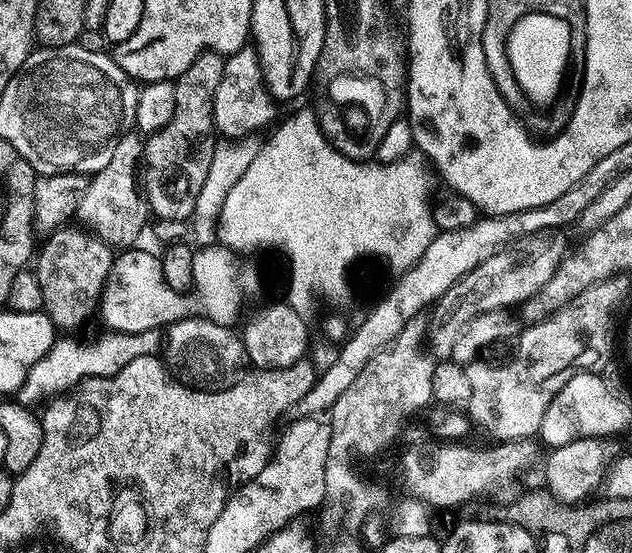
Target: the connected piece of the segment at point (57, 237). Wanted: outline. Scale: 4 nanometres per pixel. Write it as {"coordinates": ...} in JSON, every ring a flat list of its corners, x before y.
{"coordinates":[[70,228,57,229,43,240,46,241,43,245,41,242,32,269,40,283,42,309,50,316,58,331,74,331,70,329,80,328,93,313,95,316,99,312,102,289,106,286,116,256,111,246,85,228]]}

